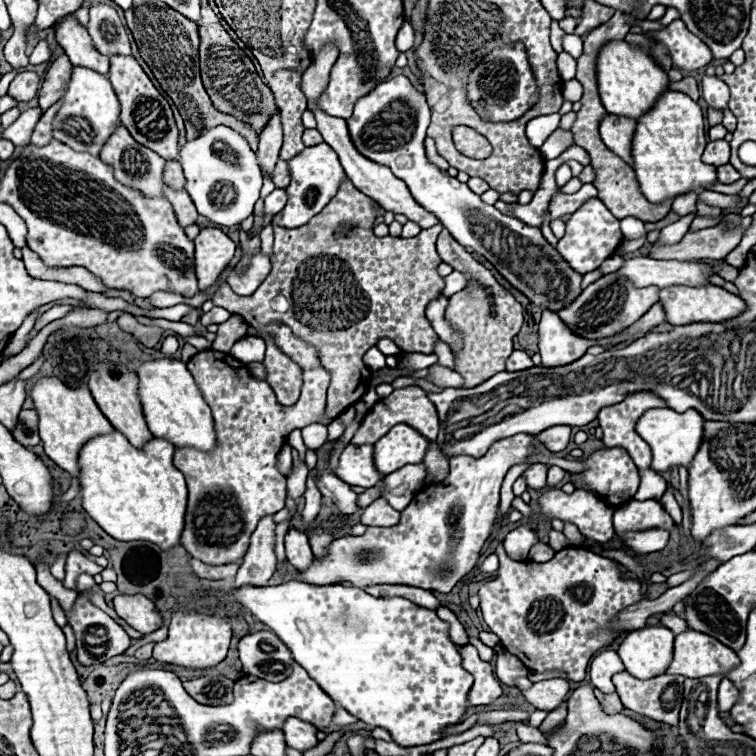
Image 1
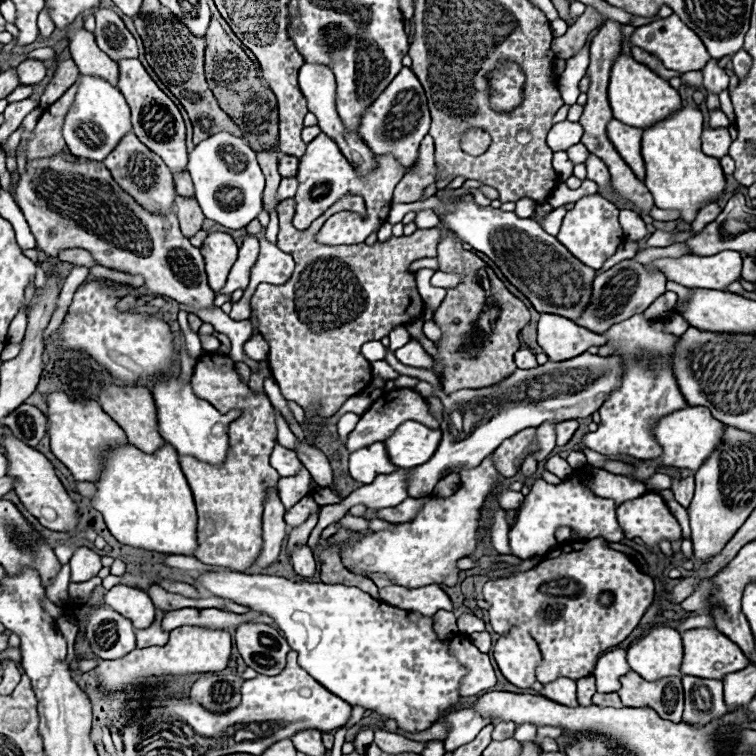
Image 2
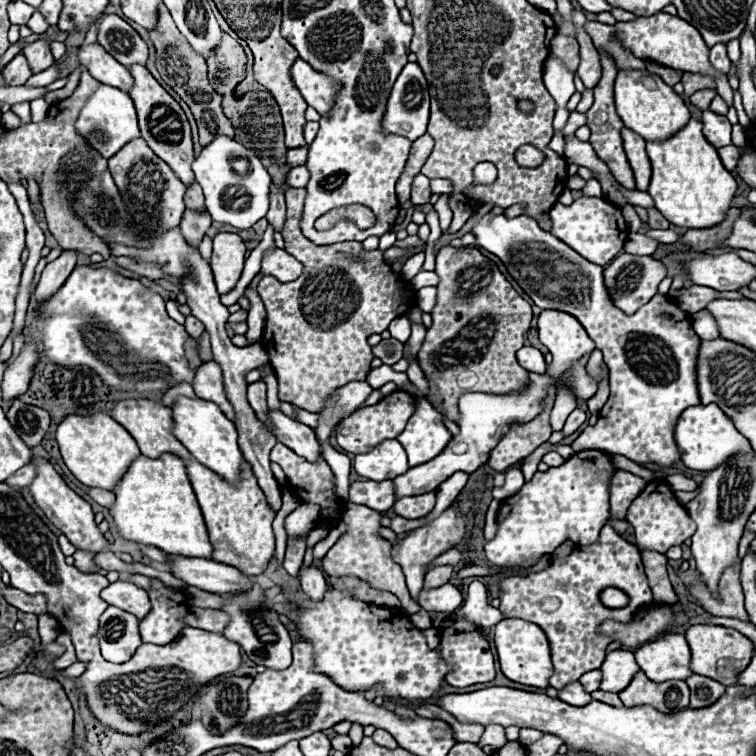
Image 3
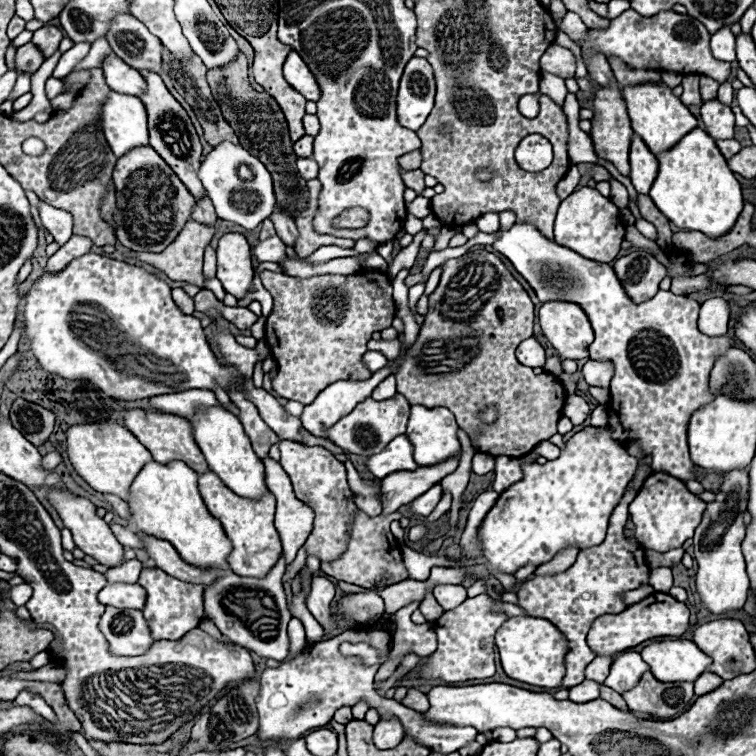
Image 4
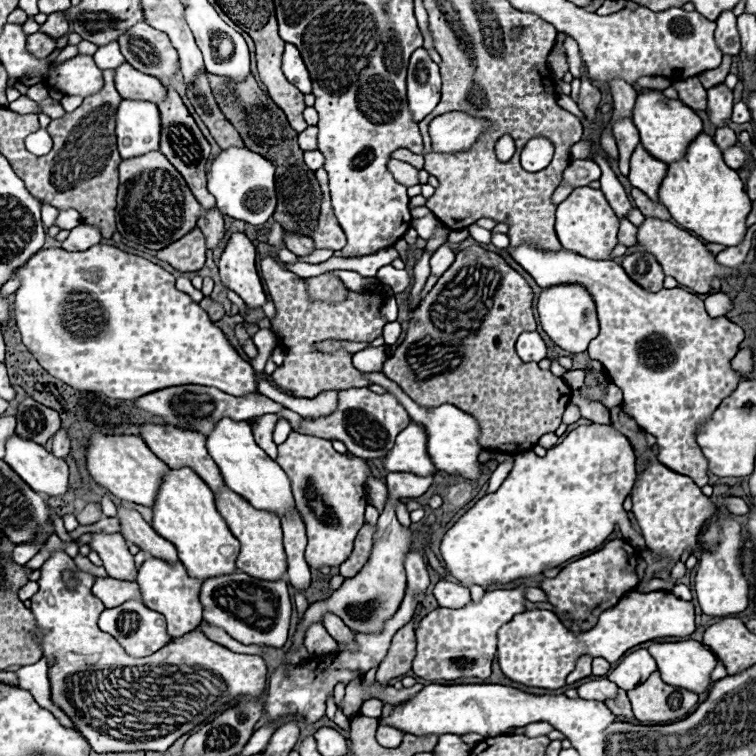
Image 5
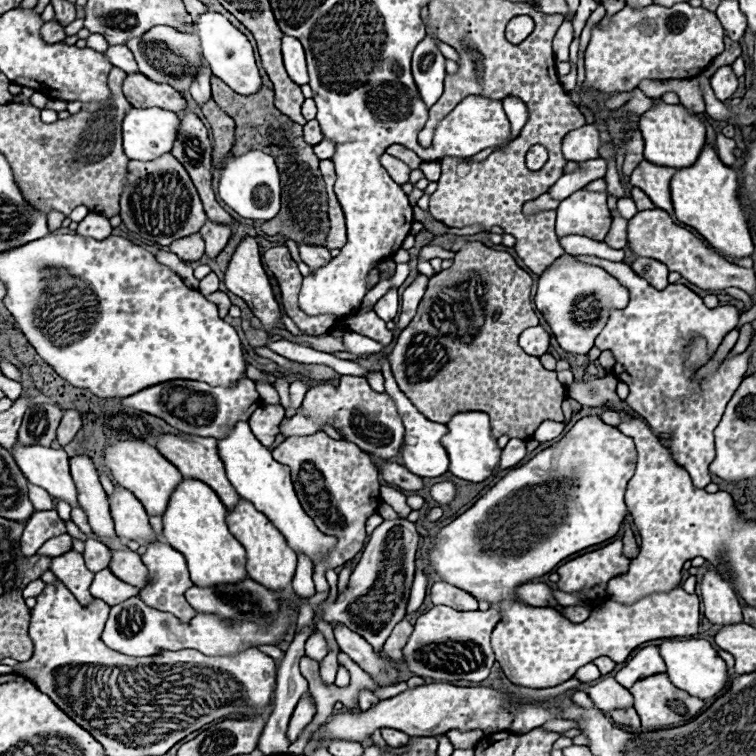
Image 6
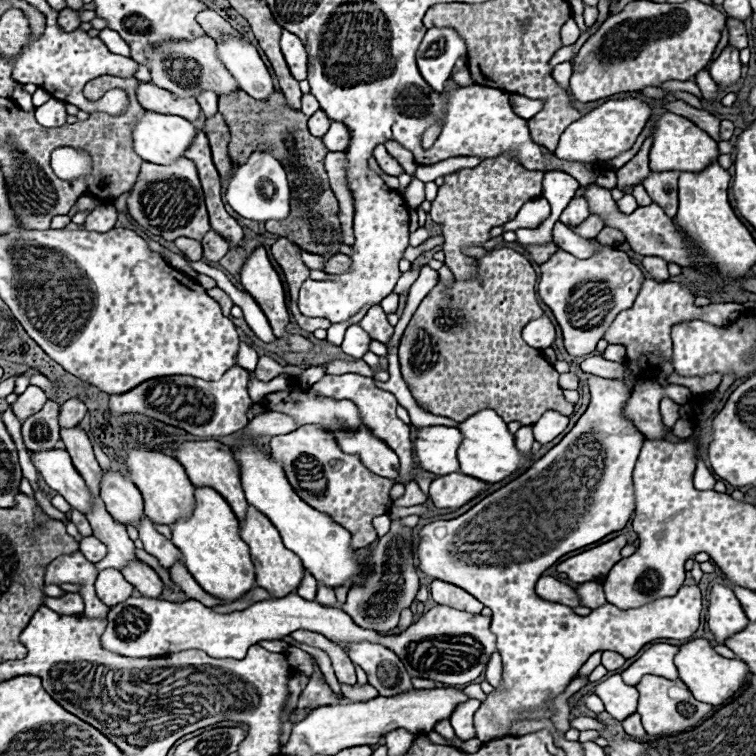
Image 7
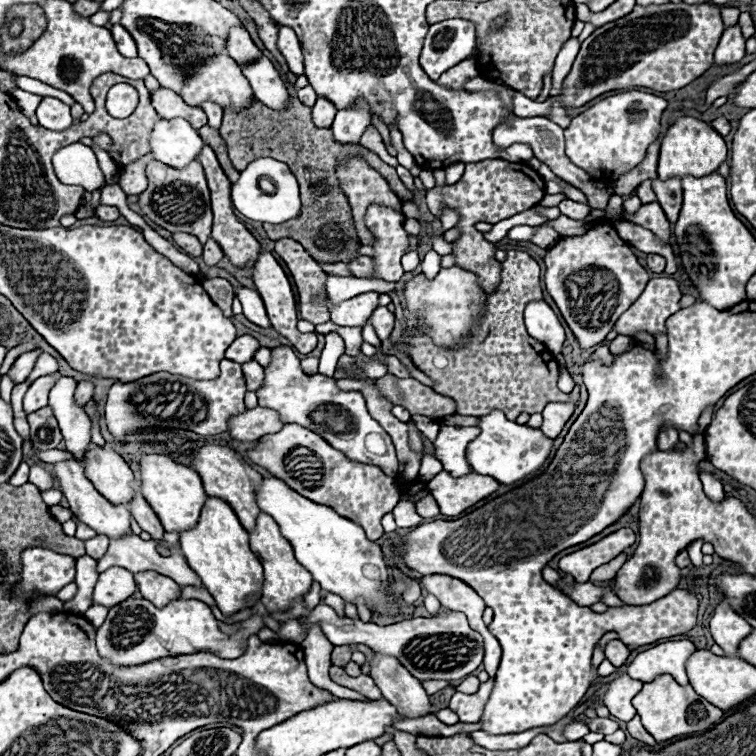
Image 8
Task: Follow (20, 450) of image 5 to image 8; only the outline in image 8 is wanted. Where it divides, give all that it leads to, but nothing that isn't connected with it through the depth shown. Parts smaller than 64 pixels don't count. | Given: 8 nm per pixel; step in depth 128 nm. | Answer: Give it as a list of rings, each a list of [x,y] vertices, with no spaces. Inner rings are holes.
[[[64,460],[54,464],[52,470],[54,480],[60,484],[58,488],[62,490],[62,494],[66,496],[66,500],[70,502],[70,510],[74,512],[74,516],[88,524],[90,528],[94,528],[98,534],[106,534],[108,538],[120,538],[124,534],[132,534],[130,530],[130,512],[126,506],[112,506],[102,494],[96,492],[96,488],[92,486],[92,482],[86,478],[84,474],[84,466],[78,460]]]

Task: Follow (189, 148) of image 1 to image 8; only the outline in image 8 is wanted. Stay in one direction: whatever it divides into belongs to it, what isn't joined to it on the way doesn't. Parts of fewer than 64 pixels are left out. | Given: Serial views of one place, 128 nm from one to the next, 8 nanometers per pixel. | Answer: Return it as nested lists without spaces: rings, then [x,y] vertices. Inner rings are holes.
[[[256,158],[240,172],[238,182],[232,184],[232,204],[234,208],[254,222],[268,222],[268,224],[282,224],[290,218],[296,218],[300,212],[300,196],[298,196],[298,182],[290,168],[284,162],[274,158]],[[260,178],[268,178],[276,186],[276,194],[264,194],[258,186]]]

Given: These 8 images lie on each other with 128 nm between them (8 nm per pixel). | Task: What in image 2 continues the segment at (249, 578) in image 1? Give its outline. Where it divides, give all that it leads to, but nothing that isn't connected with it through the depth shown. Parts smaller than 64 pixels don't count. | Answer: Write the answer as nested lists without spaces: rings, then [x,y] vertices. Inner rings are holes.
[[[270,492],[264,504],[264,516],[262,516],[262,550],[254,562],[246,570],[246,574],[262,574],[270,564],[276,562],[280,554],[282,540],[286,536],[286,522],[284,522],[284,512],[286,508],[282,506],[278,492]]]

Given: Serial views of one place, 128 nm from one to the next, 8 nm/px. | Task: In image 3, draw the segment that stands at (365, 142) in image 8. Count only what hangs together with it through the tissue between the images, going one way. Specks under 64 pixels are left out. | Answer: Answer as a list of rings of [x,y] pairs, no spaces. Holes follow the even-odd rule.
[[[418,174],[412,184],[412,198],[410,198],[412,204],[428,204],[430,196],[432,196],[430,180],[424,174]]]

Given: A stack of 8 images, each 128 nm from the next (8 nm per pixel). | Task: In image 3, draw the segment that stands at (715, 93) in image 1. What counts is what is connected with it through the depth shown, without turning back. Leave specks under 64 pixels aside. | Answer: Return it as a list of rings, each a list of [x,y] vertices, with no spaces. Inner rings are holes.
[[[716,44],[710,48],[710,62],[714,66],[714,70],[718,70],[720,74],[728,74],[732,62],[726,56],[726,46],[724,44]]]

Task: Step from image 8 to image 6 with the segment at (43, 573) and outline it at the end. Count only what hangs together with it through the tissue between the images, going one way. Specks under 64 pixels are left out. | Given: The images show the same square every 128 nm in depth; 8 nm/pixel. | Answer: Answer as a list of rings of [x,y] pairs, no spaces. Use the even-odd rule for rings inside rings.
[[[70,550],[68,554],[54,558],[50,570],[68,586],[80,604],[88,604],[92,600],[88,588],[94,580],[94,572],[84,566],[84,558],[78,552]]]

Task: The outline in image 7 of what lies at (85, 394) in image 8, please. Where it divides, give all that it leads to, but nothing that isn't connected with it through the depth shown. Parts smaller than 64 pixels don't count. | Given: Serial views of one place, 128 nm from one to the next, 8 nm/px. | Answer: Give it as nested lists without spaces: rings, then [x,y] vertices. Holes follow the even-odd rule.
[[[68,400],[60,408],[60,426],[78,426],[86,414],[86,406],[80,400]]]

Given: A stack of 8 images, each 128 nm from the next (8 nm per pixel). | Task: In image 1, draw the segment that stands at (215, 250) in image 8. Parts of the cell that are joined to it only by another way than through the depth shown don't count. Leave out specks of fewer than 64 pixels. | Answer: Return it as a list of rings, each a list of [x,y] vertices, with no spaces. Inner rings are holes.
[[[170,160],[166,162],[164,166],[164,182],[172,188],[182,188],[184,186],[184,174],[182,174],[182,168],[176,160]]]

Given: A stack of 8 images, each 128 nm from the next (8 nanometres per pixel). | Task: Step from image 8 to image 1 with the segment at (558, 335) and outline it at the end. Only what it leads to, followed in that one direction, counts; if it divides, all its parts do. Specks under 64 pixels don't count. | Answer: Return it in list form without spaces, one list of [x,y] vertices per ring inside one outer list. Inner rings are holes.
[[[514,350],[510,354],[510,358],[506,360],[506,372],[518,372],[518,370],[526,370],[530,366],[534,366],[534,364],[532,364],[530,356],[522,350]]]

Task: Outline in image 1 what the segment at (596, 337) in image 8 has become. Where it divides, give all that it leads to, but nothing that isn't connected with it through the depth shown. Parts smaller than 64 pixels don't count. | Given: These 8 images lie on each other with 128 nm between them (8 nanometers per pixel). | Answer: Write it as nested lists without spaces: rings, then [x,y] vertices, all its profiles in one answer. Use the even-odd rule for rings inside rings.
[[[542,310],[542,320],[540,320],[540,356],[542,356],[542,364],[546,368],[554,368],[554,366],[566,366],[574,360],[578,360],[586,348],[600,344],[606,346],[614,339],[602,338],[602,340],[586,340],[580,338],[576,334],[572,334],[572,330],[558,318],[556,312],[552,310]]]

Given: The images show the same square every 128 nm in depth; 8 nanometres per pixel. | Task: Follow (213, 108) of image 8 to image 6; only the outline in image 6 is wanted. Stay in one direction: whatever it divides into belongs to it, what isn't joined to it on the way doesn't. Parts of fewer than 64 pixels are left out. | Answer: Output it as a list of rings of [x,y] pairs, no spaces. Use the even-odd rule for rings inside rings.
[[[202,60],[196,76],[194,76],[194,82],[190,86],[190,94],[192,98],[198,102],[198,104],[204,104],[210,100],[210,68],[206,64],[206,60]]]

